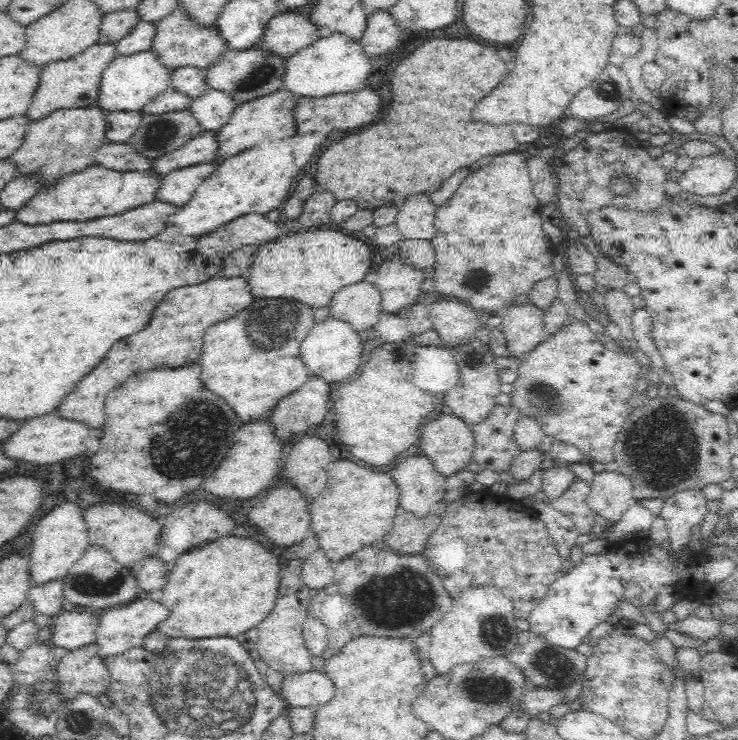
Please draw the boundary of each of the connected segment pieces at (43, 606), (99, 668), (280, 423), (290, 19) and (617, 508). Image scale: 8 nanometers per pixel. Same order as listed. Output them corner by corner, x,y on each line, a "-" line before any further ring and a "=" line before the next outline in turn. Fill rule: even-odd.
63,578
54,579
32,586
29,596
37,613
42,612
42,614
47,614
49,618
54,617
62,612
62,605
66,601
64,580
=
88,644
64,655
58,661
55,681
68,702
79,692
95,697
106,693
111,678
99,655
98,644
=
311,374
302,386
281,398
274,412
269,414
276,437
284,440
290,434
298,434
314,424
320,424
328,414
328,406
332,406
328,404
330,395
330,383
=
281,11
270,20
259,47
287,59
296,51
311,46
324,35
302,14
=
617,470
595,473
590,488
587,506
595,515
604,517
606,521
610,522
610,525
618,522
622,514
630,508
630,504
634,501
632,497
633,484
630,477
617,472

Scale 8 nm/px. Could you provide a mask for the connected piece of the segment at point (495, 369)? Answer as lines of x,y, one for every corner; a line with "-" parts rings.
472,337
464,346
448,345
445,349
455,358
459,373
456,386
447,390
440,397
441,401
446,406
450,406
452,412
469,426
478,424
496,406
496,396
502,393
502,382
498,375
501,368
494,361
495,354
488,343
475,337

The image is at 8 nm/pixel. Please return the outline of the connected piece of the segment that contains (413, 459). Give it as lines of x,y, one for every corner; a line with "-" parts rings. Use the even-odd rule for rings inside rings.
421,453
404,457
404,460
392,470
392,478
396,480
400,488
400,508
418,518
430,516
432,508
442,500
447,492
444,475
436,469
432,459

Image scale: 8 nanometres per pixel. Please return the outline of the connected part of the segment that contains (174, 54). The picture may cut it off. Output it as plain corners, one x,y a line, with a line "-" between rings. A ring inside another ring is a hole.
180,4
170,15
158,21
156,26
157,30
151,49
156,51
164,65
172,70
183,66
194,66
207,70
228,48
227,42
215,25
213,27
201,26

